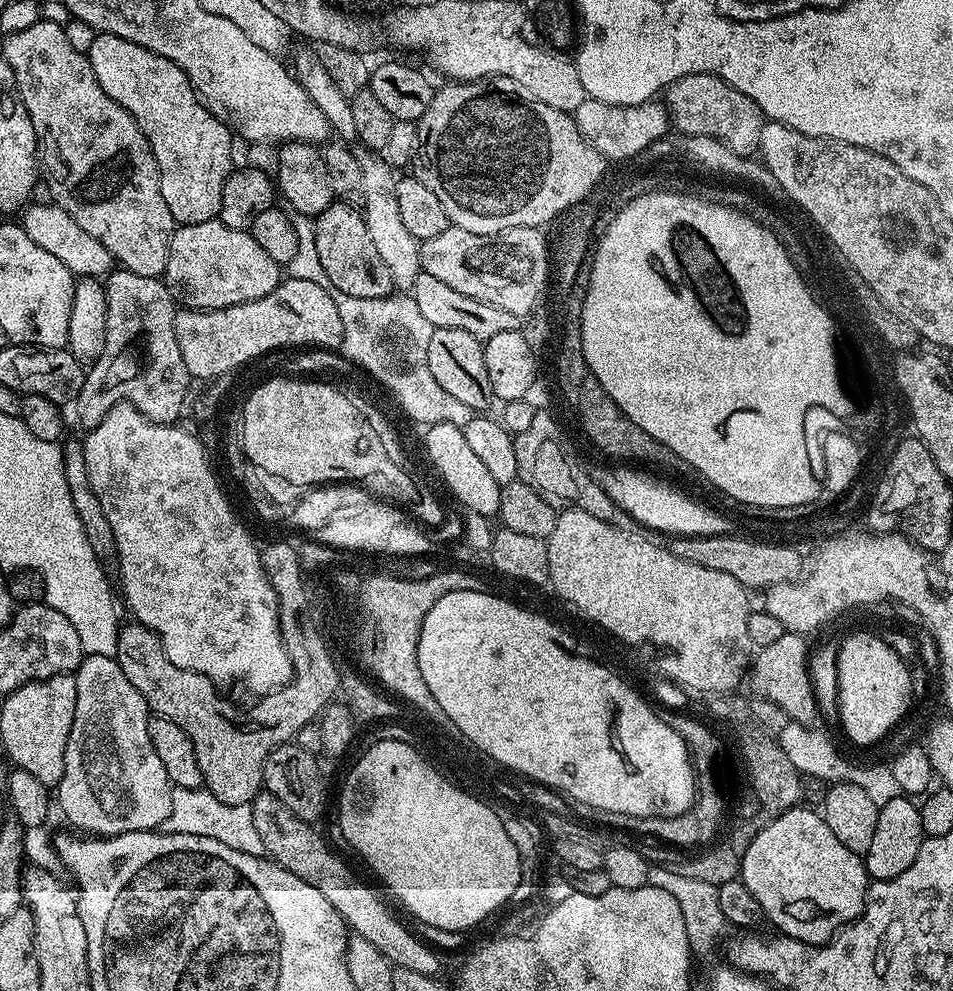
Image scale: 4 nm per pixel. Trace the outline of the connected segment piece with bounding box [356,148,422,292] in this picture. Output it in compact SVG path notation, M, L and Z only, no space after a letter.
M362 148L356 152L356 157L358 158L359 169L362 170L364 194L362 211L367 222L367 230L371 234L374 246L378 249L378 254L390 266L393 285L399 291L411 291L414 278L422 270L420 267L420 244L412 235L407 233L403 219L399 215L398 202L394 193L397 175L389 162L377 153Z

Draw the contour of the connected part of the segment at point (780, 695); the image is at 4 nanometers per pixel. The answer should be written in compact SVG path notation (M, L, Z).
M786 632L778 642L759 649L750 664L750 680L755 695L762 700L774 702L787 714L789 721L811 725L812 719L817 719L815 694L812 692L812 682L808 672L810 644L798 632Z

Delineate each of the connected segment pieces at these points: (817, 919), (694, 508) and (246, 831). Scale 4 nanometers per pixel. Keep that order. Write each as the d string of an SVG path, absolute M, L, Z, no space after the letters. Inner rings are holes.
M807 806L791 808L770 821L747 844L748 849L743 849L740 857L739 879L744 881L746 890L758 898L758 906L762 906L767 923L772 923L783 935L803 944L826 944L845 924L851 924L864 911L870 877L864 869L861 853L846 850L846 846L834 838L819 811Z
M616 466L614 470L594 468L592 473L619 511L625 511L648 528L666 532L668 536L722 536L733 531L731 522L724 515L672 490L667 481L647 471L632 466Z
M177 788L172 789L171 813L161 824L161 831L166 833L190 834L196 837L214 838L223 845L234 850L242 850L251 856L264 856L262 838L255 829L254 816L251 805L230 806L228 803L219 802L207 789Z

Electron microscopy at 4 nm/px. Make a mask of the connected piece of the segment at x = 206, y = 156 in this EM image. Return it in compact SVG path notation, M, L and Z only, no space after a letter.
M105 32L99 33L94 38L94 46L90 46L86 55L94 70L94 78L98 78L98 86L102 86L102 90L106 94L110 94L110 98L114 98L114 102L118 102L118 106L126 109L134 118L134 122L138 122L142 134L146 134L146 138L150 142L150 150L154 150L154 158L158 162L158 170L162 178L162 198L166 198L166 207L170 209L170 214L176 219L177 225L197 224L198 222L210 222L217 219L222 206L222 186L226 186L226 178L234 170L234 163L232 164L232 140L234 141L234 136L223 122L214 118L214 114L210 114L210 110L203 100L192 89L188 75L170 58L162 58L162 54L154 54L134 42L126 42L126 38L118 38L114 34L106 34Z

